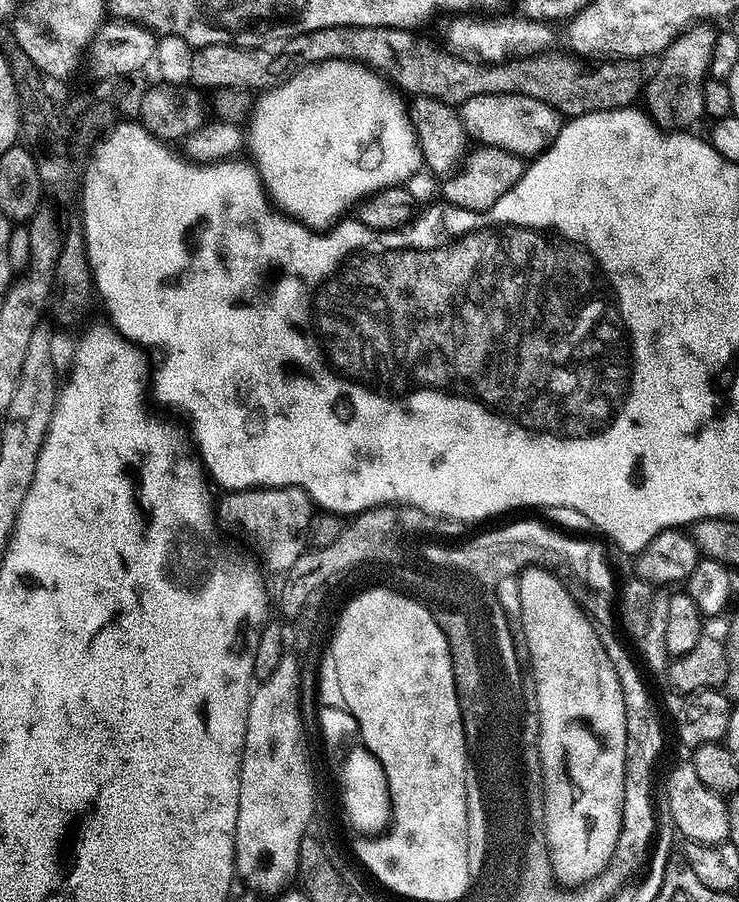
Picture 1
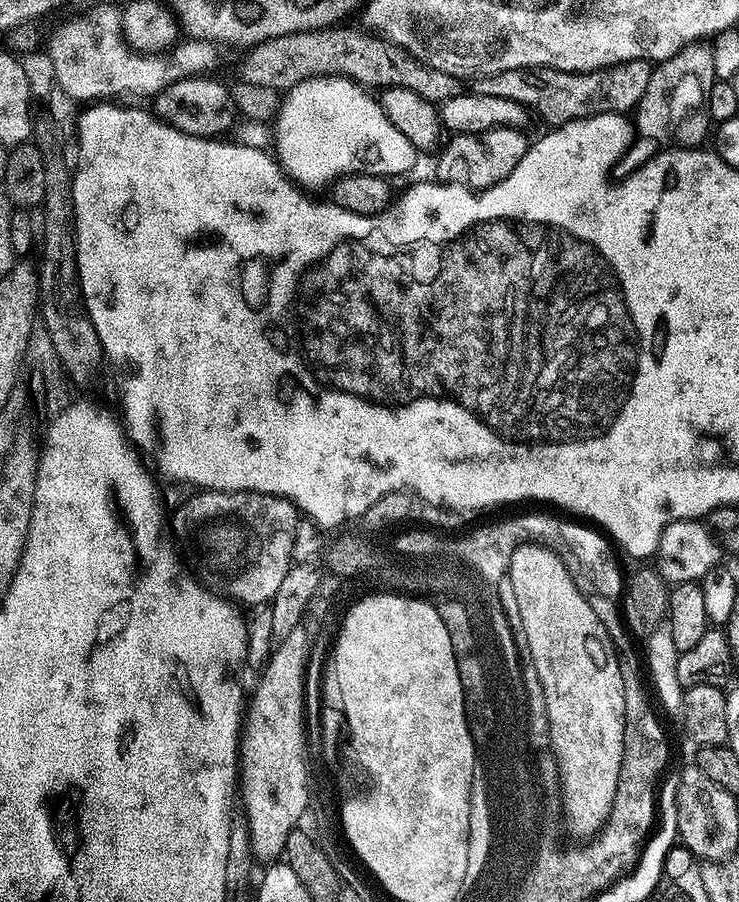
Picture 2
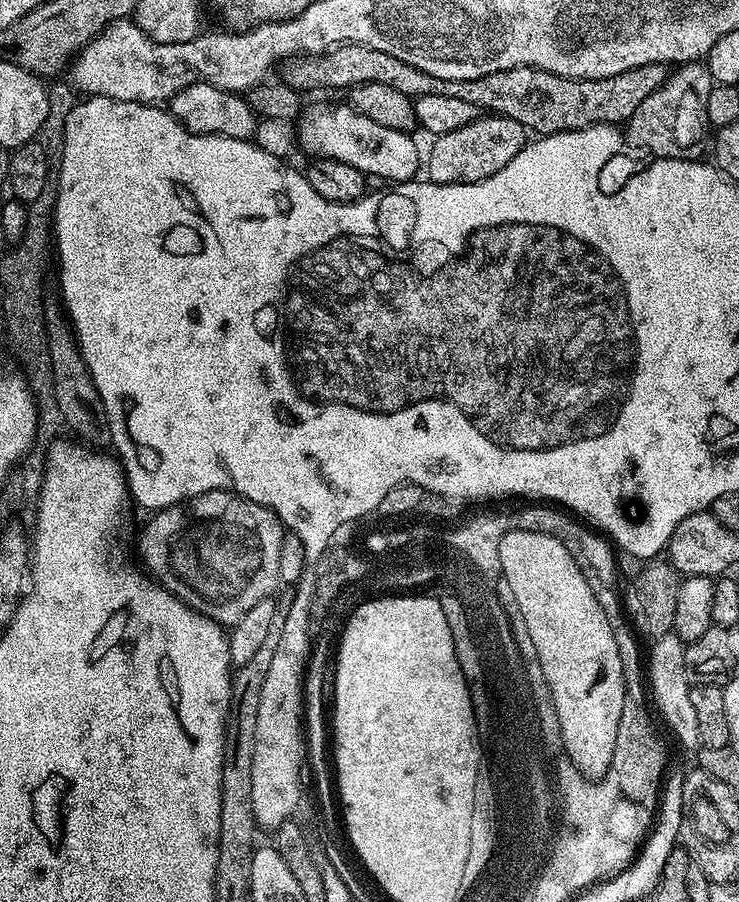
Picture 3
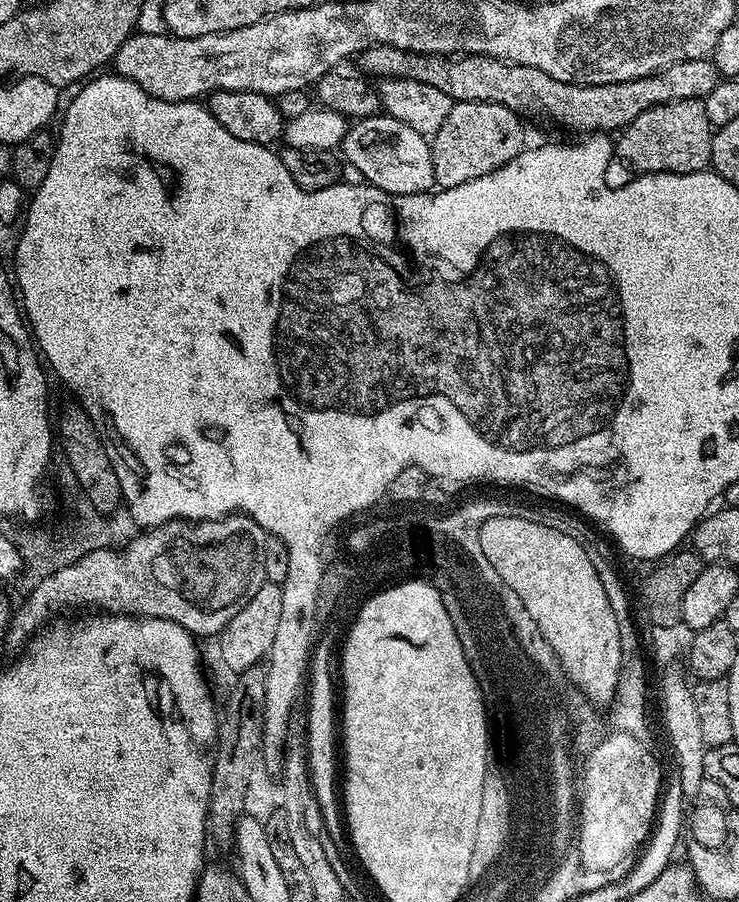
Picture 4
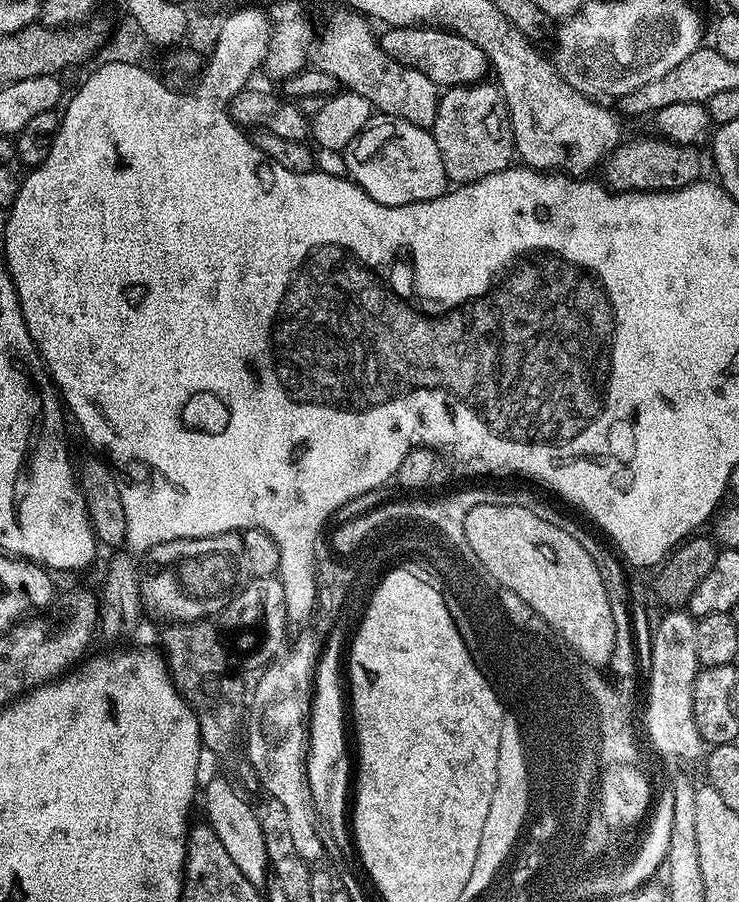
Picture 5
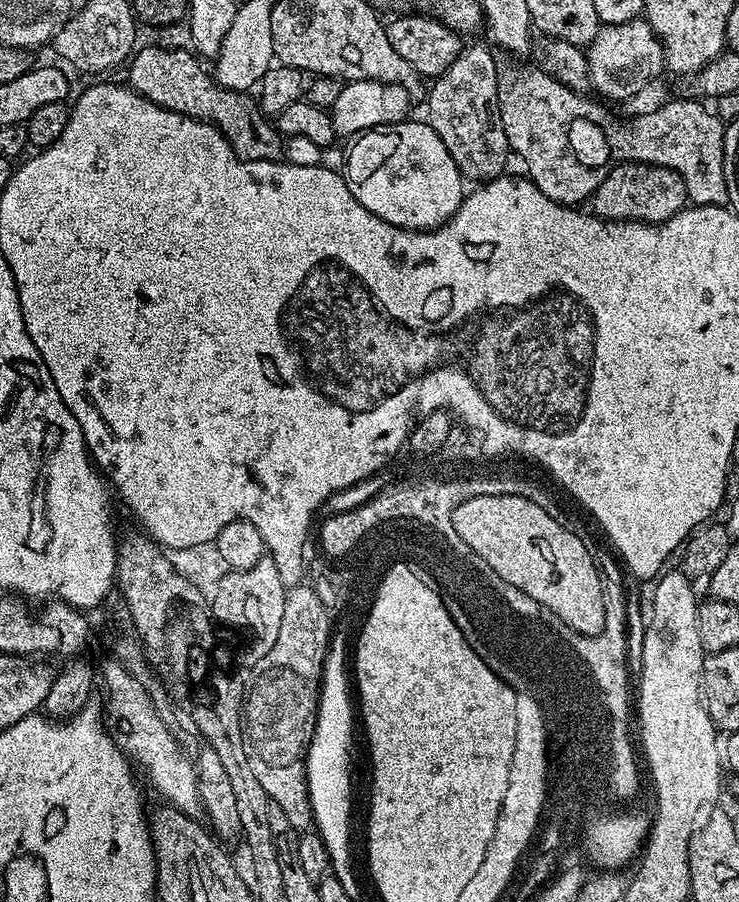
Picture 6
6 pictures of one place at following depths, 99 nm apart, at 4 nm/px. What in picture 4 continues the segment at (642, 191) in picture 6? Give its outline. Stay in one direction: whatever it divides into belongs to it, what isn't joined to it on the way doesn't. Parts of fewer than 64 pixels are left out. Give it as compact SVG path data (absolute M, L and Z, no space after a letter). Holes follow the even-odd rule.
M703 99L679 100L662 106L654 106L634 122L630 122L615 137L614 152L617 157L629 160L637 173L673 172L690 174L703 172L712 162L712 138L714 129L710 118L706 118Z

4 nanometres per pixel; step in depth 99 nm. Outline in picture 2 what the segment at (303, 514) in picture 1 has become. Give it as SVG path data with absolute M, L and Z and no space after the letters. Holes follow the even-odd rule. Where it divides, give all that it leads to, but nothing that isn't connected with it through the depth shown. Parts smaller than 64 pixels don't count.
M200 490L184 505L180 512L171 513L170 530L188 540L188 548L196 559L195 571L205 585L211 586L217 593L244 604L267 605L278 593L282 583L294 564L294 538L296 527L302 516L292 501L285 496L271 496L265 492L214 492Z

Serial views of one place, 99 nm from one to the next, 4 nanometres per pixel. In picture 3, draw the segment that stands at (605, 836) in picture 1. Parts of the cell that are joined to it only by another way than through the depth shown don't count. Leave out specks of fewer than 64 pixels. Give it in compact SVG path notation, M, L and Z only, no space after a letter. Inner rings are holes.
M515 528L505 533L500 544L500 567L502 579L513 591L513 602L522 610L526 630L530 630L530 642L534 642L540 675L553 698L557 710L558 724L561 728L561 742L564 752L587 766L591 777L601 778L606 773L608 756L616 748L616 739L622 729L620 719L625 719L626 702L624 694L624 660L621 656L622 645L616 641L617 629L610 626L595 596L585 570L571 556L566 544L550 533L531 532Z

